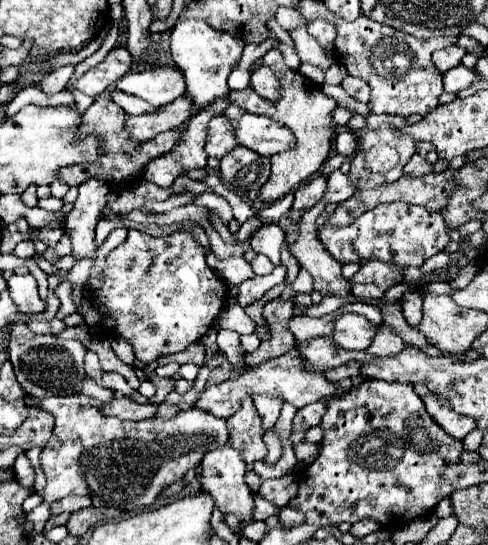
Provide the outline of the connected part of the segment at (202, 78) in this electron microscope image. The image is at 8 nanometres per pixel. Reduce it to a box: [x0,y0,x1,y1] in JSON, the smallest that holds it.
[171,19,245,111]

